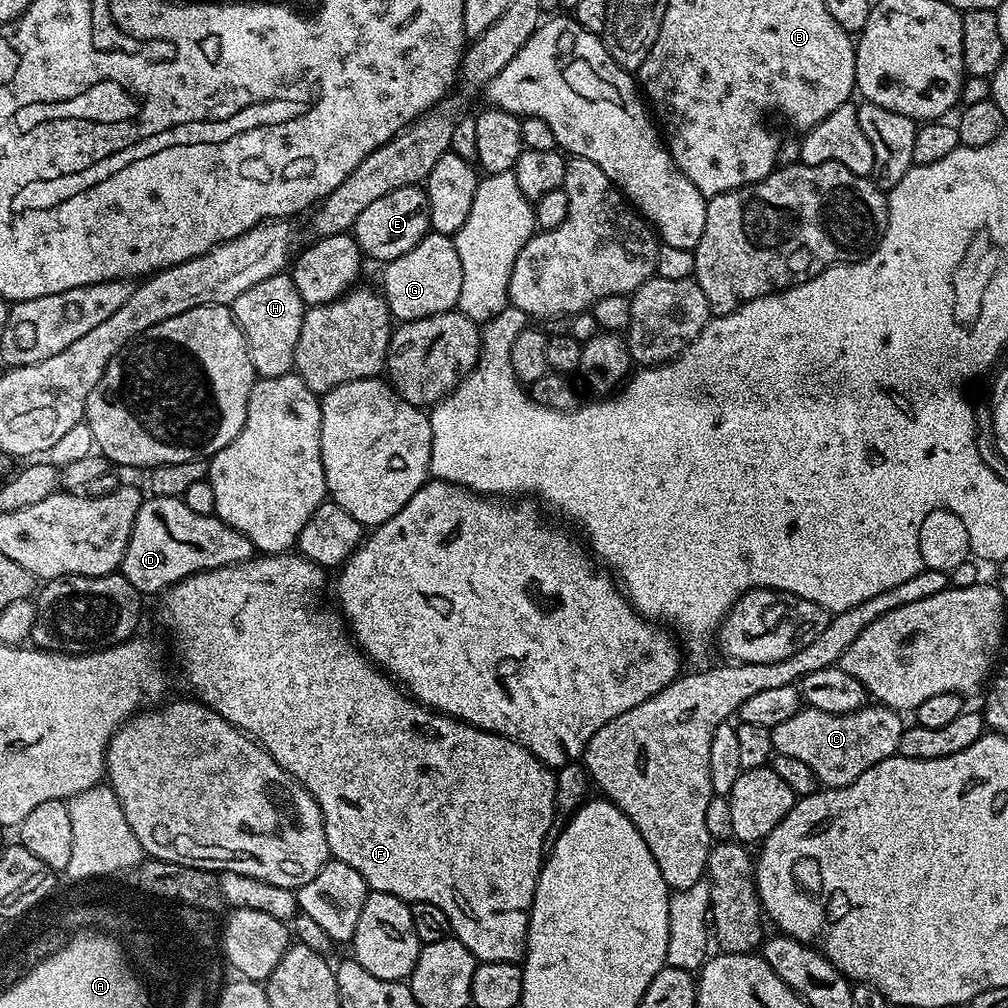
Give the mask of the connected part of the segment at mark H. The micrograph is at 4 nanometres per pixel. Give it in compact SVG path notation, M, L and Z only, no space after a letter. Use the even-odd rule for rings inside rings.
M291 275L271 276L266 282L258 282L258 286L250 286L246 294L238 294L230 307L248 343L250 362L257 377L289 375L294 368L294 350L298 346L298 334L302 334L302 318L306 311L304 299L298 294L298 286L294 286Z

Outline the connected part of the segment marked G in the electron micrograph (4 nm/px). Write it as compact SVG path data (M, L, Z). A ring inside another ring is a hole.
M429 231L418 246L385 265L382 295L393 319L404 323L434 314L453 311L462 292L462 264L455 241L446 235Z

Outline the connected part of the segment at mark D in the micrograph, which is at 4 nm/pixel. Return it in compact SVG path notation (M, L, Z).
M149 495L134 518L134 530L124 551L122 574L141 594L163 593L196 572L209 572L253 559L250 538L234 530L216 515L194 514L183 499Z

